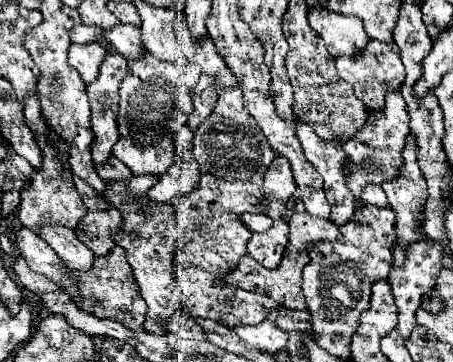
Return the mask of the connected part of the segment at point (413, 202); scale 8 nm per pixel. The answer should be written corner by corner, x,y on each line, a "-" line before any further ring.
410,134
406,138
406,146
402,150
402,158
404,158
404,164
402,168
398,170
398,176
390,182
384,182
382,188
388,196
388,202
392,206
392,210
396,212
396,230
398,230
398,244
394,248
394,266
400,264
400,260
404,260
404,248
408,244
412,244
412,240
418,240
420,238
420,224
418,224
418,212
420,208
424,206
426,202
426,184
424,184
424,176
420,172
420,166
418,166
418,158
416,158
416,138

